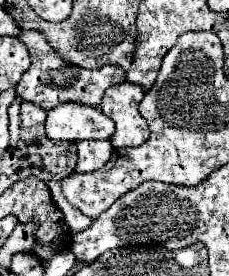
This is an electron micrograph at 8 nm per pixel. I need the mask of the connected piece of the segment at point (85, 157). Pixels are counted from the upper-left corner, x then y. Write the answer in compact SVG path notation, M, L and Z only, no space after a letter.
M79 141L77 143L77 169L79 173L103 167L111 157L111 141Z

